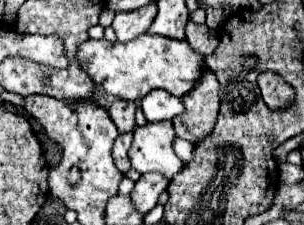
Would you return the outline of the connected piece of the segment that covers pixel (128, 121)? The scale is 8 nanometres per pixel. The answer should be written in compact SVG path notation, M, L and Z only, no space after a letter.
M115 100L109 108L109 116L115 122L119 132L129 132L135 128L135 102L131 100Z

